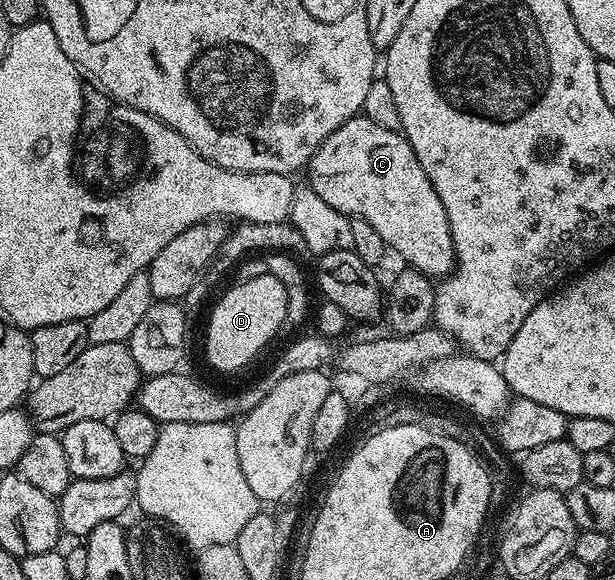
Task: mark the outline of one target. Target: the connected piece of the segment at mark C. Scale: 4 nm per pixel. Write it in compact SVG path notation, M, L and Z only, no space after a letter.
M363 114L348 119L318 150L312 155L310 187L322 202L334 206L343 216L365 220L378 230L382 242L404 259L409 268L416 268L431 278L443 278L455 269L456 251L450 234L450 222L446 218L446 210L442 206L442 198L438 198L438 190L430 186L430 178L426 178L426 170L422 170L422 162L418 162L418 154L410 146L403 132L386 130L386 126L378 126L378 122L370 122Z

